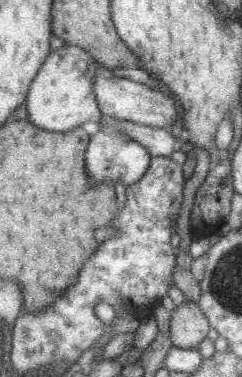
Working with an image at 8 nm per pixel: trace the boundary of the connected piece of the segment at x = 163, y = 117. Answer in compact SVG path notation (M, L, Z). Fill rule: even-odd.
M98 63L94 64L92 93L99 107L99 112L116 119L164 129L169 128L171 122L175 120L175 100L173 97L169 98L145 85L135 83L127 77L114 76L112 70L106 69Z

